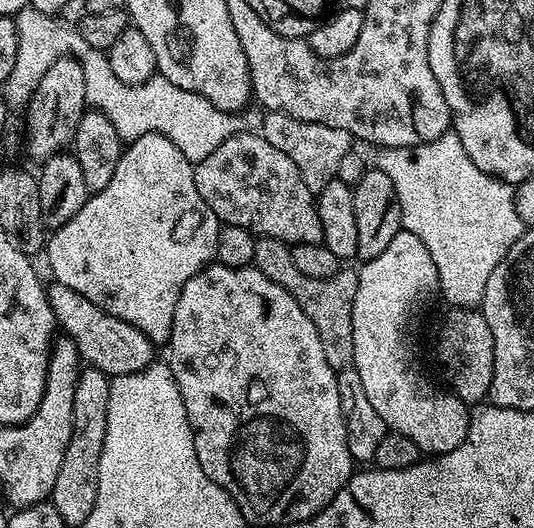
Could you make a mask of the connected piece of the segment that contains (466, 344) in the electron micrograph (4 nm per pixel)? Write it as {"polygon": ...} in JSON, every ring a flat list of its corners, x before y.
{"polygon":[[453,307,448,311,450,313,437,333,437,365,445,376,444,384,460,401,484,402,495,371,495,343,491,339,491,327,487,327,487,319,476,308]]}

